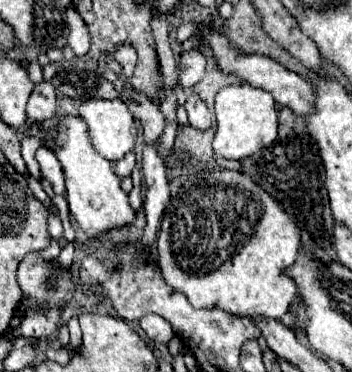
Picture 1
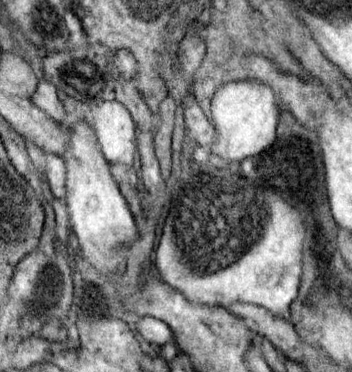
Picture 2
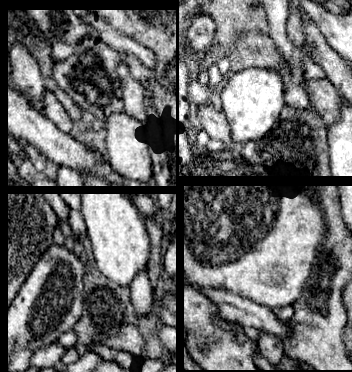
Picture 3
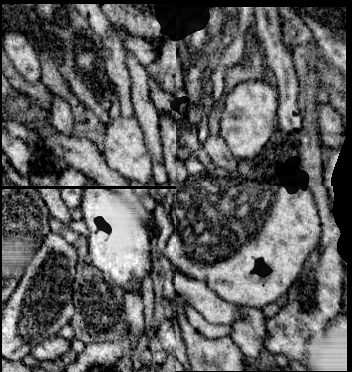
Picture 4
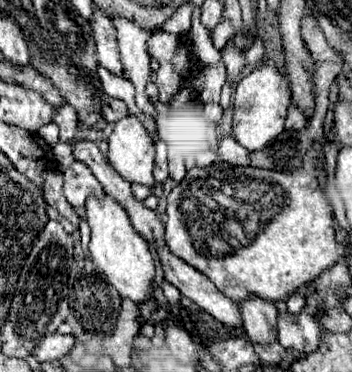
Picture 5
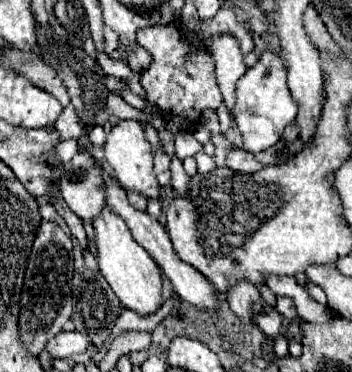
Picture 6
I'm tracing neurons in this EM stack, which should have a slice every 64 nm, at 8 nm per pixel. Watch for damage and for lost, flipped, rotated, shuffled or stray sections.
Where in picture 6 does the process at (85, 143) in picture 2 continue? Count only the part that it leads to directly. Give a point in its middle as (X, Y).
(132, 273)

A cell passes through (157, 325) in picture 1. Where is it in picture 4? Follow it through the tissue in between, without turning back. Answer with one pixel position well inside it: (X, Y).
(169, 341)

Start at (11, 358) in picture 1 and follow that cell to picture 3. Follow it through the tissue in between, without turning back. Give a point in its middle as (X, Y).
(45, 358)

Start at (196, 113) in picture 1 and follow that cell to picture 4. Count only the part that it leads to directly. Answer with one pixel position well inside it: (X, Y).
(223, 158)

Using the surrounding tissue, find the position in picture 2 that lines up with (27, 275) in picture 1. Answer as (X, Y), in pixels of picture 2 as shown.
(23, 280)

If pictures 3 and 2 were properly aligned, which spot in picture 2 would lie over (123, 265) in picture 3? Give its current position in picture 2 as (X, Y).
(111, 261)

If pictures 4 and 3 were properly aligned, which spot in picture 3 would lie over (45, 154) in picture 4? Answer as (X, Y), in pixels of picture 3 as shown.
(48, 159)

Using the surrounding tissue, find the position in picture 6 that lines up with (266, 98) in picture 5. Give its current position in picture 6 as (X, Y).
(264, 100)

